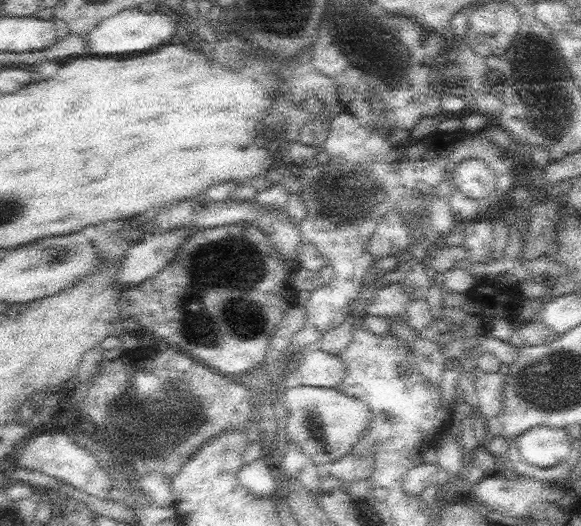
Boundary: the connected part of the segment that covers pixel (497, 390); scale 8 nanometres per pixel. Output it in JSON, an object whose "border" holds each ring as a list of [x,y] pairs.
{"border":[[[475,366],[475,389],[479,398],[479,408],[486,418],[498,417],[504,408],[504,375],[499,371],[492,374],[482,372]]]}

